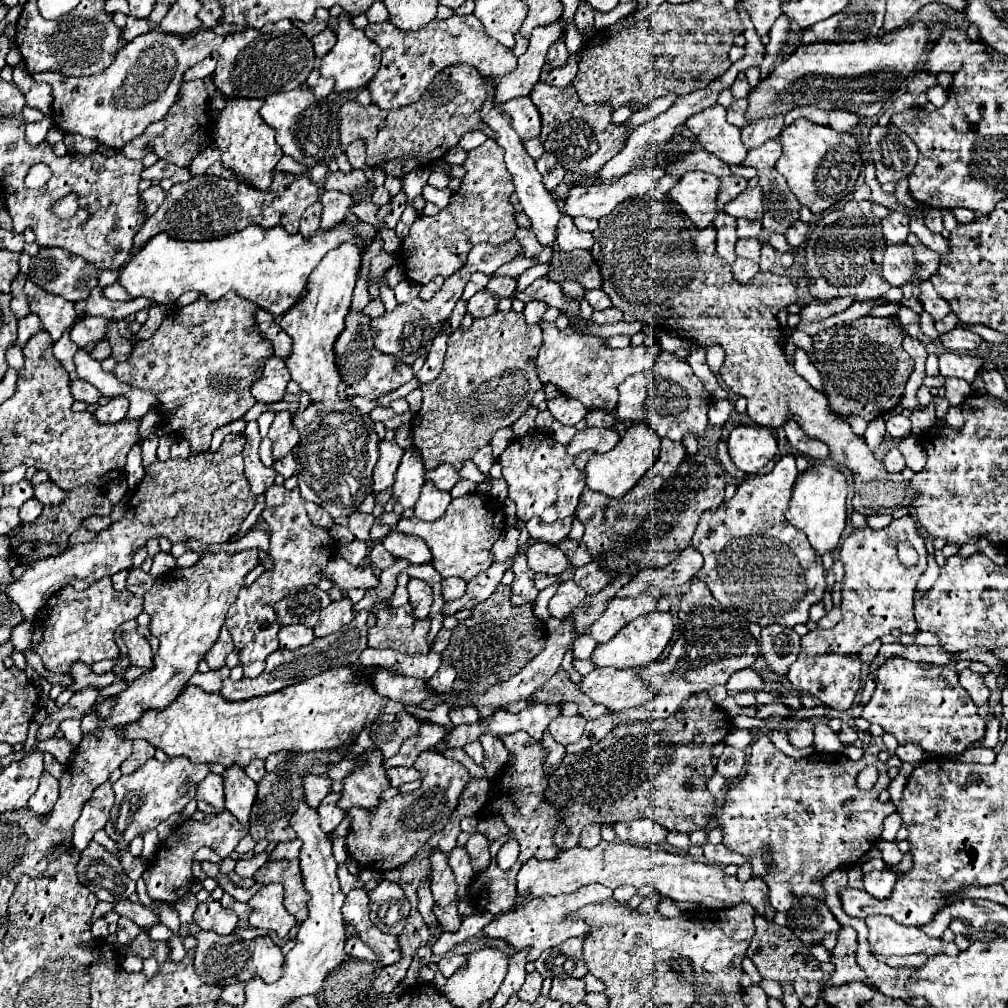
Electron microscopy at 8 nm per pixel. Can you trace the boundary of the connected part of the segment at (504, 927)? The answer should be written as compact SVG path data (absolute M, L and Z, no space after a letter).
M589 884L589 886L581 886L579 890L575 890L571 894L541 896L541 898L527 900L517 910L511 910L507 914L501 914L489 926L485 926L483 928L483 936L505 940L517 952L519 950L527 950L527 960L529 962L535 962L543 950L553 948L553 946L559 946L567 938L573 938L573 936L587 936L589 934L589 926L585 922L569 922L569 920L563 922L563 916L569 914L569 912L575 912L577 908L581 908L585 904L593 904L593 902L607 900L609 894L611 894L611 890L607 890L607 886Z

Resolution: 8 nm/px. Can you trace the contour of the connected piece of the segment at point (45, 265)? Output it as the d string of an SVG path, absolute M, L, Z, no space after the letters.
M43 248L37 252L37 256L31 258L31 270L27 274L27 278L33 282L33 284L39 284L43 290L51 292L51 294L57 294L65 300L71 300L71 302L77 302L77 300L85 300L89 296L89 292L99 284L99 274L101 270L87 262L85 258L81 256L75 256L63 248Z

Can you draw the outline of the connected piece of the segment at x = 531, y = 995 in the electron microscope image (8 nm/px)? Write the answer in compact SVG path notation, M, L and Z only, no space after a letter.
M531 972L531 974L527 974L527 980L525 980L525 984L521 986L521 990L517 992L517 996L519 996L521 1000L533 1004L533 1002L539 998L541 982L543 982L543 978L539 976L539 972Z

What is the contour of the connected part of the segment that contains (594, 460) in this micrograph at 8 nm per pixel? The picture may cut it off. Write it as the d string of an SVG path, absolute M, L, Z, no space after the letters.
M635 422L631 424L621 440L617 442L617 446L613 450L609 450L607 454L593 454L585 466L585 482L591 490L607 494L611 498L619 498L625 492L629 492L637 480L655 464L659 456L659 436L653 428L649 428L649 424L645 422Z

